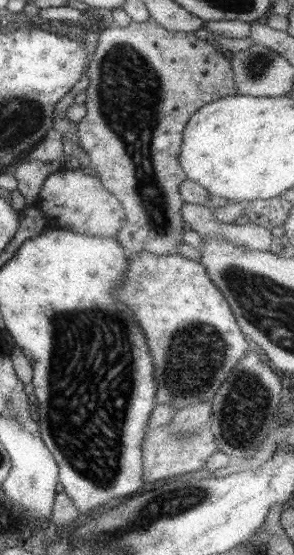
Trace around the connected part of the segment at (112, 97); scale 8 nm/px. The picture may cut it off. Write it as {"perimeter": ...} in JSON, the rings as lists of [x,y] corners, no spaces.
{"perimeter":[[[148,17],[146,23],[134,23],[134,21],[130,21],[124,27],[113,24],[109,28],[100,29],[96,51],[90,57],[85,75],[88,79],[88,84],[84,91],[86,94],[86,101],[84,101],[86,113],[76,123],[77,137],[79,138],[78,143],[88,156],[90,161],[89,167],[98,175],[102,187],[108,193],[112,193],[118,199],[118,203],[122,205],[122,209],[124,209],[124,224],[116,232],[117,243],[129,256],[136,255],[138,252],[147,252],[156,256],[176,254],[176,248],[182,243],[180,235],[183,232],[183,219],[180,217],[180,207],[182,207],[183,201],[178,193],[178,186],[186,180],[186,176],[184,176],[184,172],[182,172],[177,158],[178,153],[180,153],[182,131],[184,131],[184,125],[190,119],[190,115],[196,113],[196,110],[199,110],[204,104],[212,103],[214,100],[238,93],[236,87],[234,87],[234,73],[232,73],[228,55],[216,48],[207,39],[200,40],[192,32],[180,33],[180,31],[166,31],[152,17]]]}

